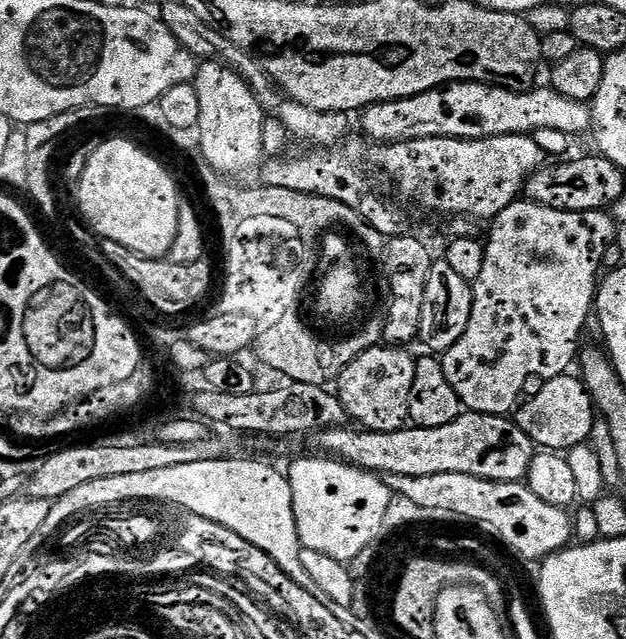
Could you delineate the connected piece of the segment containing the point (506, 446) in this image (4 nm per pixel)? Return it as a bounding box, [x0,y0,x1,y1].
[317,410,537,483]

